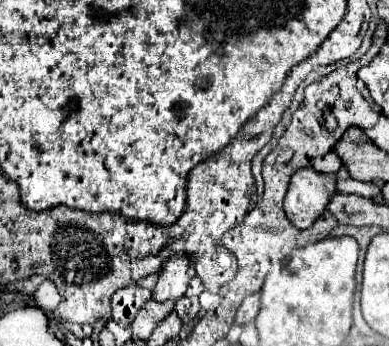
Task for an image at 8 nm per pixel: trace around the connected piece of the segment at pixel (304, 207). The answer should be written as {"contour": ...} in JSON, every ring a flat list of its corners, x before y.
{"contour":[[303,167,293,173,283,209,287,219,297,229,307,229,323,213,335,193,335,175,317,173,313,167]]}

